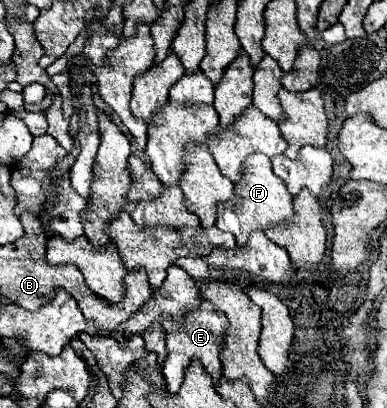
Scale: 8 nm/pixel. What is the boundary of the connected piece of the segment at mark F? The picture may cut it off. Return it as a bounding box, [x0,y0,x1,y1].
[216,154,294,246]

